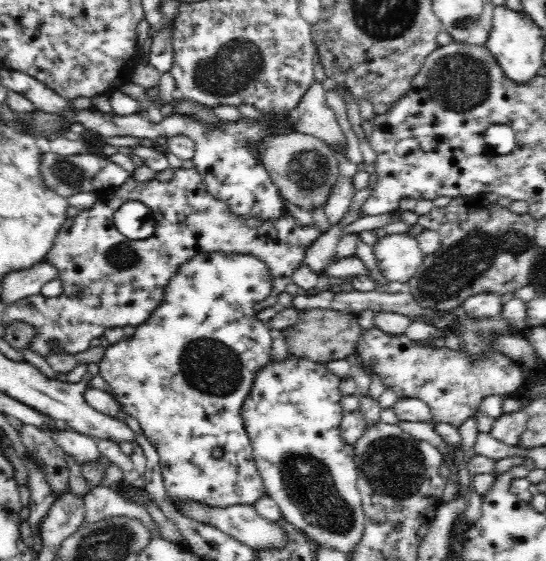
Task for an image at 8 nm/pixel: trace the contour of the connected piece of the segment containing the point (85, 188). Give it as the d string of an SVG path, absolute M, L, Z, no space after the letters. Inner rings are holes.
M46 152L41 160L43 182L66 199L80 192L94 192L93 179L107 158L94 154L61 156Z

